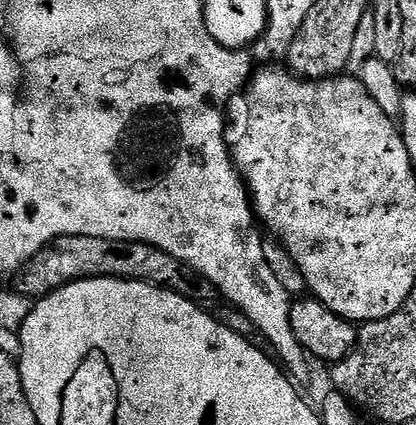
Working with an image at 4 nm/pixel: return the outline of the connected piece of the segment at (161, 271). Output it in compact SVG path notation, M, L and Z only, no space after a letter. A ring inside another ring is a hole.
M87 237L68 239L55 247L43 249L35 259L20 270L18 293L31 299L49 297L51 293L70 283L83 281L85 277L98 276L112 277L118 281L141 281L146 285L155 285L157 289L178 293L182 297L193 296L191 281L193 278L186 272L185 266L172 260L170 255L166 255L160 249L152 249L150 253L149 246L139 243L125 245L114 241L97 243ZM148 253L152 255L152 265L144 265L148 261Z

